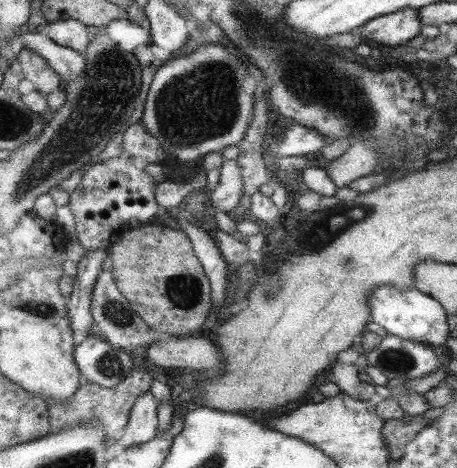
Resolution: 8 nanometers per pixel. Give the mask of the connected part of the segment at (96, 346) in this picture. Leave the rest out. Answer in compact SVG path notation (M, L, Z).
M96 331L75 349L75 361L81 370L82 383L99 383L101 387L115 387L135 369L127 350L111 345Z

